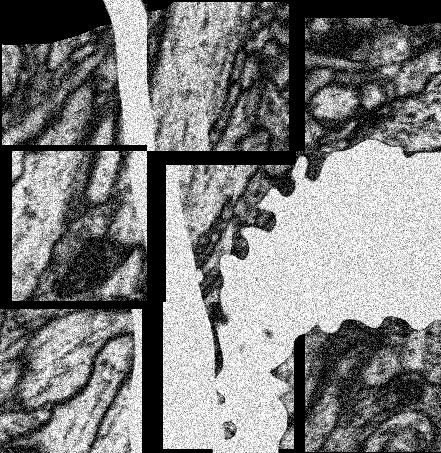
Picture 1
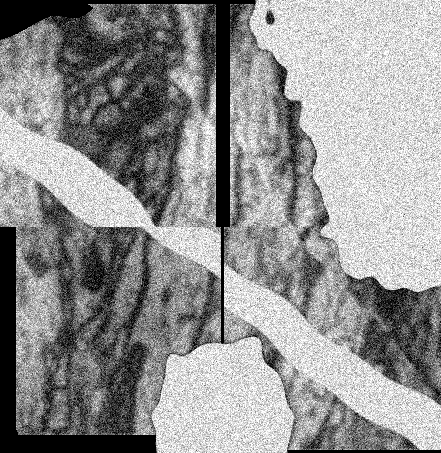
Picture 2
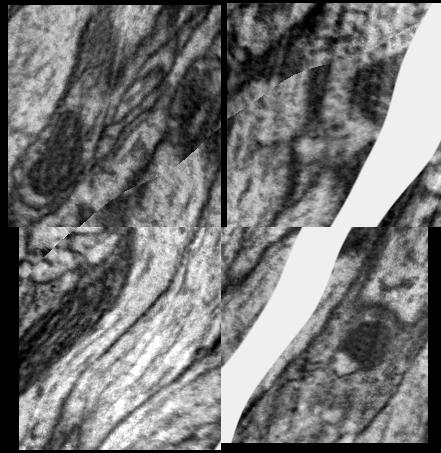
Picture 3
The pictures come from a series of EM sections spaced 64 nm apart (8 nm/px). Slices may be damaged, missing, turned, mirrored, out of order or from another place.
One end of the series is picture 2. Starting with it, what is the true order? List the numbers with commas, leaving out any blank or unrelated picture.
2, 3, 1

